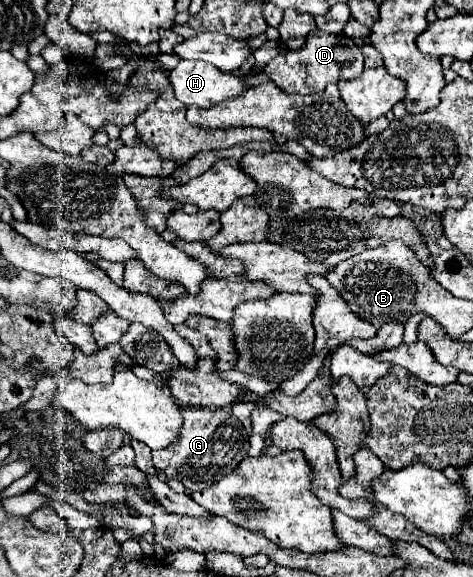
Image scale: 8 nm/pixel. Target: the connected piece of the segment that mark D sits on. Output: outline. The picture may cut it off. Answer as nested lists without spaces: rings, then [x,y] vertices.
[[[316,28],[310,32],[304,48],[278,54],[266,64],[264,74],[286,94],[318,94],[324,92],[330,82],[358,78],[362,74],[362,52],[352,38],[344,34],[326,34]]]

